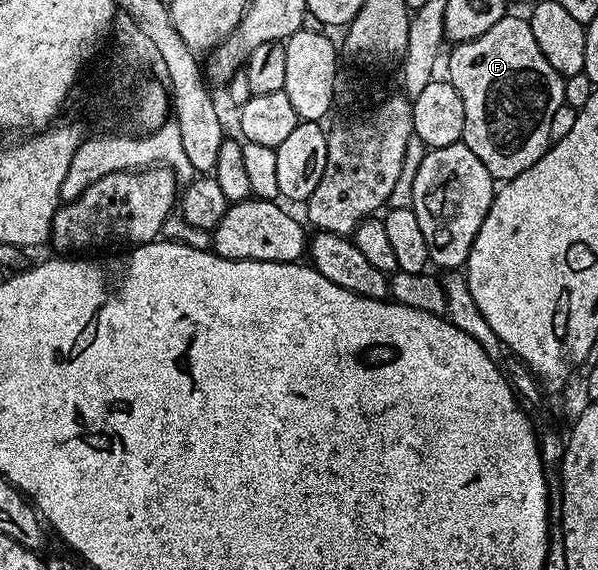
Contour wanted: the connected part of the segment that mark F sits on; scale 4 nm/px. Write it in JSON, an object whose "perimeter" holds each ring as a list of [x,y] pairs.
{"perimeter":[[[505,16],[490,28],[469,42],[458,42],[451,47],[452,55],[448,58],[447,81],[462,96],[464,109],[464,137],[466,148],[486,164],[493,179],[507,180],[517,178],[526,168],[530,168],[548,151],[552,142],[550,136],[550,119],[554,111],[564,105],[564,79],[554,68],[550,68],[546,56],[538,49],[534,32],[530,32],[527,17],[512,18]]]}

